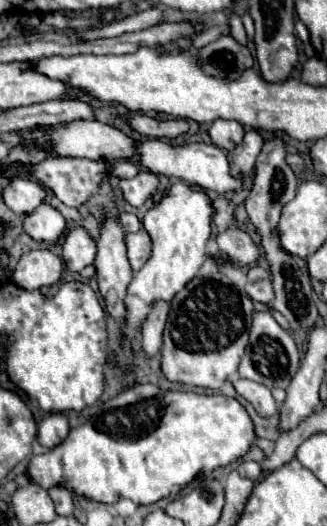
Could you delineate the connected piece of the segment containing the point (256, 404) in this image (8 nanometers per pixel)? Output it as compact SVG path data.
M236 379L234 387L238 391L238 395L242 395L260 417L272 417L278 411L278 405L272 397L272 391L260 383L248 381L248 379Z

